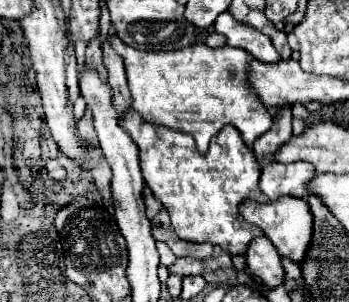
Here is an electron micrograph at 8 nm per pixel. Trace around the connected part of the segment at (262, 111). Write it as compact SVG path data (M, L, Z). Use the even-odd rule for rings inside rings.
M116 35L110 39L110 43L124 59L128 85L134 99L132 107L146 121L192 133L202 155L206 153L210 139L216 135L216 127L234 125L242 133L248 147L252 147L252 143L272 127L274 115L268 113L268 107L260 101L248 81L248 63L252 61L248 51L228 45L220 49L192 45L168 53L142 53L122 43Z

